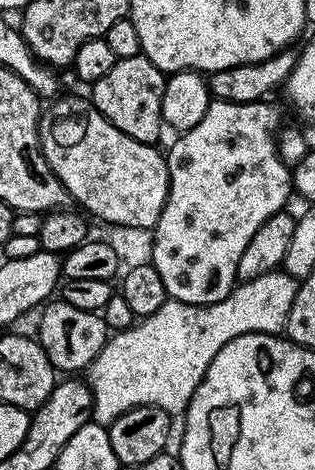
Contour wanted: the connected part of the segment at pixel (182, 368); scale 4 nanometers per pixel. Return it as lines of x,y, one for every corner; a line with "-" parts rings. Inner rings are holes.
275,270
260,274
260,278
241,281
234,291
215,304
185,304
167,298
164,306
156,310
156,314
139,319
128,330
113,333
88,369
90,393
94,399
93,423
108,426
116,422
120,414
136,406
156,406
171,414
185,413
192,394
196,394
196,386
202,384
208,366
212,366
212,358
216,358
216,354
220,354
220,350
228,346
232,338
253,332
269,336
285,333
288,314
292,310
298,286
299,281
285,270

